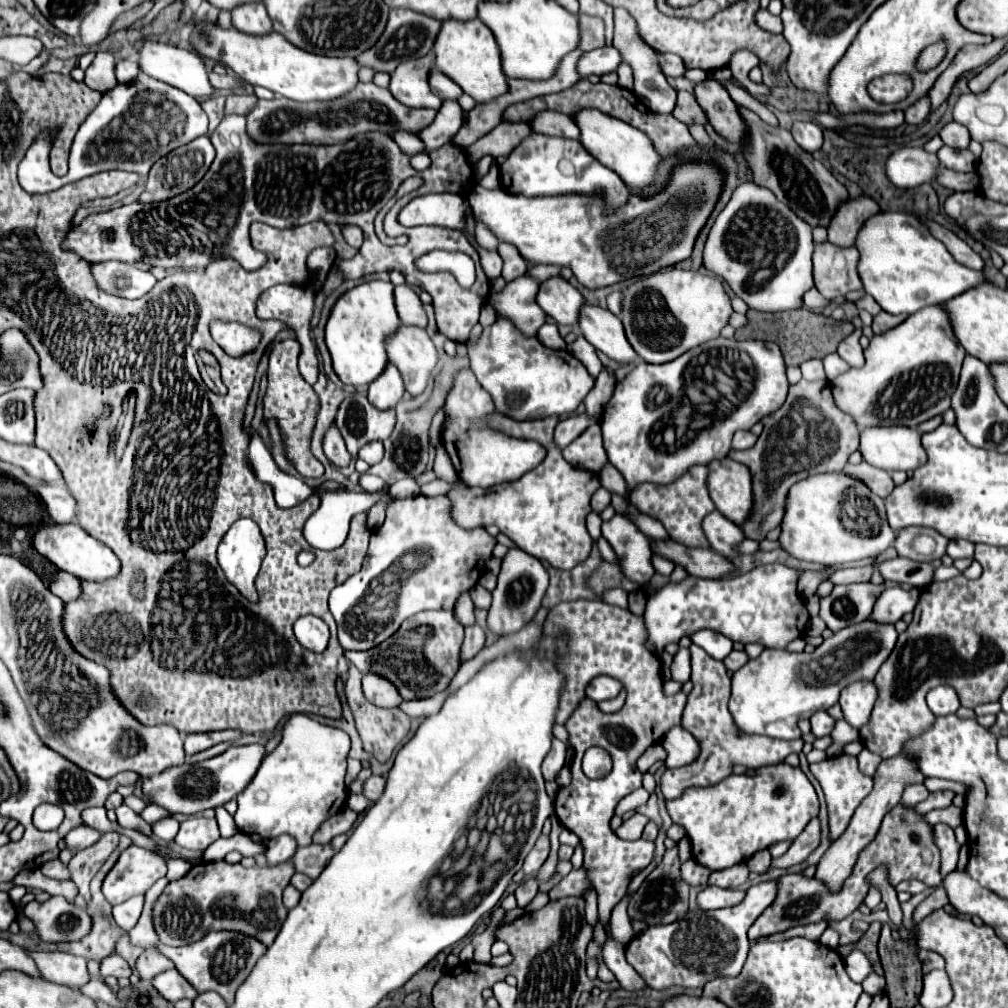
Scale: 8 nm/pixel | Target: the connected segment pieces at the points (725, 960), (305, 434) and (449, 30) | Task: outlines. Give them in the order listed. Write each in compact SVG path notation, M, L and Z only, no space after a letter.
M767 880L751 886L745 900L735 908L721 910L695 910L671 924L647 928L643 934L627 944L627 962L639 976L655 990L671 984L685 988L701 988L707 980L717 976L735 976L745 964L749 952L747 930L755 918L775 900L777 880Z
M295 340L277 342L269 354L269 368L267 368L267 392L263 396L263 410L265 418L275 418L281 430L281 438L285 444L285 458L293 464L293 468L305 478L321 478L323 464L311 454L311 434L317 422L319 412L319 396L311 386L307 386L299 378L297 370L297 356L299 344Z
M443 20L441 30L433 44L435 66L455 80L463 92L475 98L475 102L489 102L507 92L507 78L501 70L499 46L493 38L493 32L479 20Z

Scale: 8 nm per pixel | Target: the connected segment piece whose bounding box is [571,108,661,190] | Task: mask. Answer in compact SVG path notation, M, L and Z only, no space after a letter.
M595 108L579 110L571 118L579 126L579 132L581 132L579 134L579 142L583 144L583 148L595 160L599 160L607 168L615 170L619 174L619 178L623 178L623 182L629 188L641 190L643 186L651 186L653 184L655 164L661 160L661 156L655 152L655 148L651 146L651 140L647 140L647 136L643 132L639 132L633 126L625 124L623 120L613 118L609 114L603 114L601 110L595 110Z

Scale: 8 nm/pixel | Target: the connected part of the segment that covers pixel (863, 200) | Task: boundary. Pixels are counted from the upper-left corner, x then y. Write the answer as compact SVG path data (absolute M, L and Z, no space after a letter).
M857 196L841 202L827 226L829 240L837 246L853 246L855 236L863 226L863 222L877 212L879 212L879 206L869 196Z

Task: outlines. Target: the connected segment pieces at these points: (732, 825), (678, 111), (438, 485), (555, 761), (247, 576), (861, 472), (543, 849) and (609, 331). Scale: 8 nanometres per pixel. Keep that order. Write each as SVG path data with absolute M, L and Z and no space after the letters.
M781 762L749 770L741 776L731 774L715 786L691 786L679 798L667 800L667 812L675 824L685 826L691 840L693 858L709 870L723 870L749 860L755 852L765 850L775 842L795 840L805 830L805 826L819 814L819 800L813 784L807 780L803 770Z
M677 92L677 104L675 104L675 110L673 110L673 116L677 120L681 120L683 124L705 124L707 118L705 118L705 112L701 110L701 106L697 104L695 96L689 94L689 92Z
M433 480L433 482L429 482L429 484L423 484L421 486L421 494L425 494L425 496L437 496L437 494L447 494L449 492L449 484L447 482L443 482L443 480Z
M553 736L553 740L551 740L551 752L545 756L545 760L541 764L541 772L543 772L545 780L555 780L555 774L565 764L565 752L567 752L567 746L559 738Z
M243 518L239 522L235 522L229 532L223 536L221 544L219 544L219 550L217 550L217 562L221 566L221 570L225 572L225 578L235 584L235 588L249 600L249 602L257 602L259 596L257 596L257 590L255 590L255 576L259 572L259 566L265 558L265 538L259 530L259 526L249 520L249 518Z
M867 462L865 464L859 464L859 466L851 466L849 464L849 466L845 466L843 472L845 474L851 474L853 478L863 480L881 498L887 498L893 492L893 488L895 488L889 472L885 472L881 468L875 468L875 466L869 466Z
M541 834L541 836L537 838L537 842L535 842L533 850L531 850L531 852L527 854L527 858L525 858L523 872L525 872L527 876L535 876L535 874L537 874L537 870L545 864L547 856L549 856L549 836Z
M585 304L579 310L577 326L587 342L591 342L597 350L605 352L609 358L617 362L635 362L637 354L631 350L631 344L625 338L623 324L609 310L603 310L593 304Z

